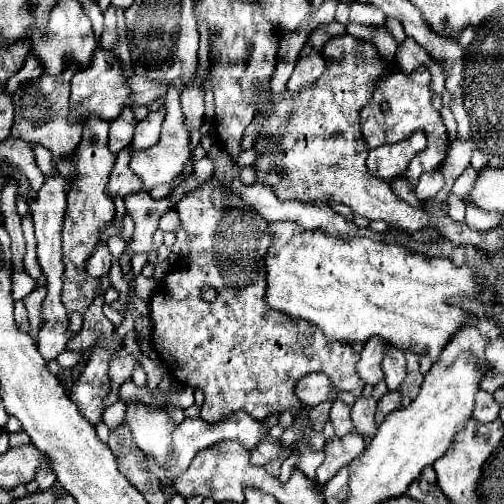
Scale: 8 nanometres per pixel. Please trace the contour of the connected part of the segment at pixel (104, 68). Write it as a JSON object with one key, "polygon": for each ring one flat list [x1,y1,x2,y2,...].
{"polygon":[[97,49,87,67,79,69,71,79,71,119,85,119,91,113,99,113,103,119,113,121,125,107,131,105,131,89,127,75,119,59,111,49]]}

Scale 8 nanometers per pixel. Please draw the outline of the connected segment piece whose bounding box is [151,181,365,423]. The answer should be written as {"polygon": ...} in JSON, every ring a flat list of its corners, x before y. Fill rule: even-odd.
{"polygon":[[209,181,203,185,203,189,183,197,183,201,177,205,177,213,189,235,191,255,183,269,175,269,165,275,151,297,151,339,163,365,179,383,203,389,205,403,201,409,201,419,207,423,217,423,235,411,245,411,255,419,265,419,271,413,297,409,301,407,301,401,295,395,295,383,313,371,327,373,339,391,349,391,351,395,361,397,365,381,355,369,359,355,350,343,327,341,317,325,291,319,285,313,273,311,265,305,267,282,263,257,271,245,271,237,265,233,265,219,243,205,239,197,219,193,215,181],[203,285,211,285,219,291,219,297,213,303,205,303,201,299]]}

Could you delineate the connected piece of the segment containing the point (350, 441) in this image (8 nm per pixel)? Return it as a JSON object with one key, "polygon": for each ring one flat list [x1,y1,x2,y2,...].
{"polygon":[[347,433,347,437,333,437,329,443,325,443,325,461,317,469,317,483,325,485,343,465,351,463,355,457,359,457,365,449,363,435,359,433]]}

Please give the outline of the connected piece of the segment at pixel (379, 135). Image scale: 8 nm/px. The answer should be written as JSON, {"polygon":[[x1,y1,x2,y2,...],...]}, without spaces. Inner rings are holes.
{"polygon":[[425,67,415,69,413,73,393,71,379,81,377,89,373,91,371,103,361,109,361,131,363,131,363,137,369,145,369,149,409,139,415,131,425,133,427,147,411,159,411,163,405,171,405,179,413,179,413,173,417,173,417,179,419,179,421,173,439,169,439,165,443,163,447,149,449,149,447,131,445,131,439,111,433,107,433,95,431,95,429,85,431,85,431,73],[383,101,387,103,387,109,381,109]]}

